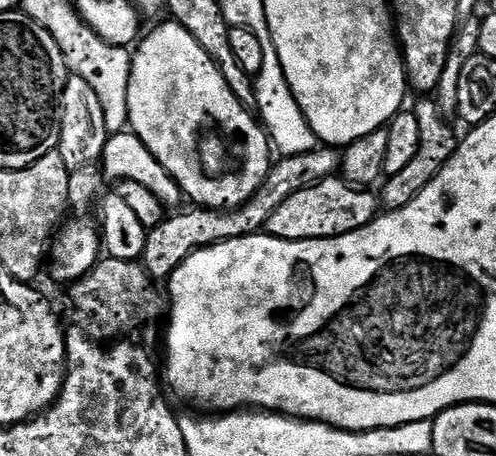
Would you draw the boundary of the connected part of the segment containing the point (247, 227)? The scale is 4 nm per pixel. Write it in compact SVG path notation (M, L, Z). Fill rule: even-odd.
M316 147L308 153L293 153L279 160L272 164L259 190L239 209L191 207L188 213L179 213L176 217L164 216L163 222L154 226L147 235L141 264L147 268L148 275L156 282L166 282L174 274L175 268L198 249L260 232L266 226L269 215L273 215L273 211L277 211L277 207L281 207L289 195L297 195L297 191L322 185L324 181L334 178L341 169L341 153L335 147Z

